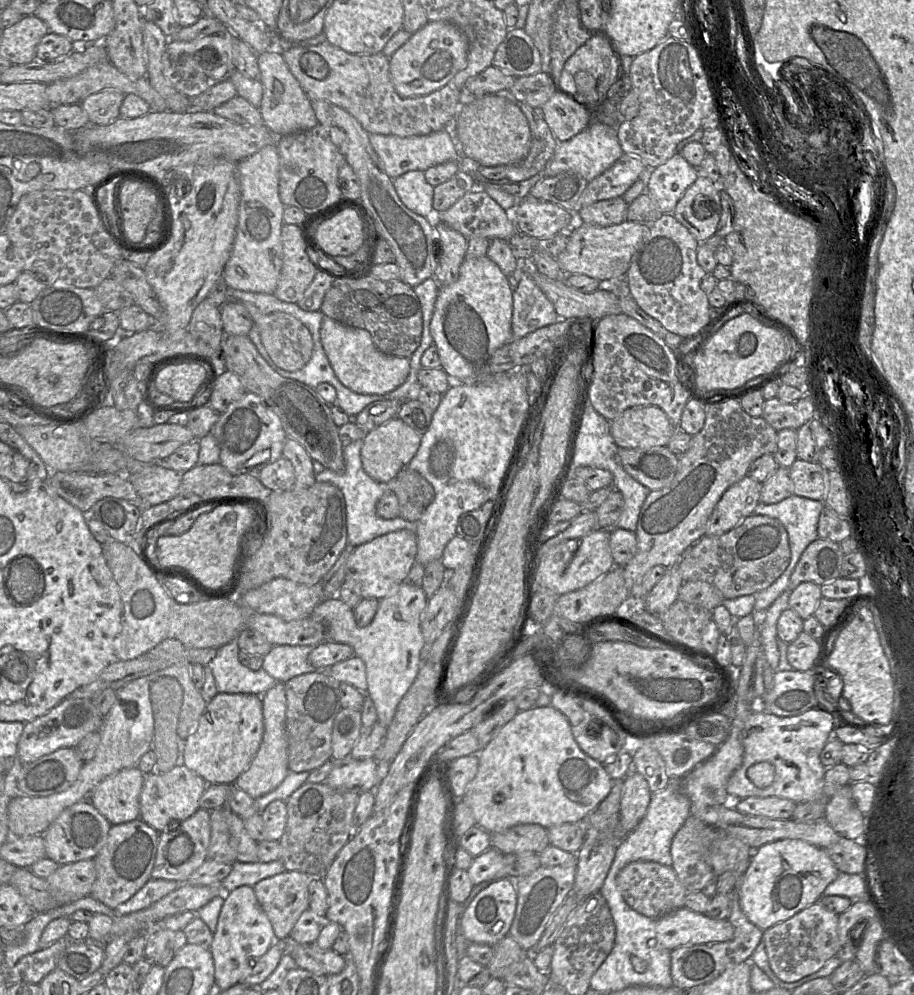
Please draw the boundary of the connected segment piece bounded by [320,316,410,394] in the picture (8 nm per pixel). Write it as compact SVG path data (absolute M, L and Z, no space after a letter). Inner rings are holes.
M324 316L320 328L324 352L338 380L358 394L385 394L402 385L410 371L409 358L386 355L379 351L371 334L364 329L349 327Z

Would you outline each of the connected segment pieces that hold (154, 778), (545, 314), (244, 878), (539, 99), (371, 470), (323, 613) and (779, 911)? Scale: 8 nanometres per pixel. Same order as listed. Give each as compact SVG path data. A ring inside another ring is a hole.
M176 765L166 773L153 771L145 775L145 781L140 795L140 819L158 832L175 831L178 824L200 807L199 800L207 788L206 781L186 766Z
M523 273L513 294L512 335L520 339L560 318L533 278Z
M278 861L263 863L232 863L230 874L222 881L223 893L228 893L240 886L253 887L259 881L285 872L283 863Z
M543 71L517 77L509 89L515 98L532 107L542 107L557 90L550 74Z
M394 417L371 430L362 441L360 456L364 471L377 482L389 482L415 456L421 444L421 436L398 417Z
M403 582L379 600L373 620L365 627L356 624L353 608L338 597L323 599L310 615L325 627L326 641L350 645L354 655L363 660L367 678L366 694L374 703L377 721L385 728L391 724L399 702L418 674L420 651L424 645L420 621L427 601L422 587Z
M781 839L754 850L750 865L740 880L740 904L746 917L762 930L791 918L808 906L819 902L824 890L840 871L825 849L800 839Z

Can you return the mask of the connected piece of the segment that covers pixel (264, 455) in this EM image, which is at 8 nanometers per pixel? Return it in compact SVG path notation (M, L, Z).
M251 392L231 403L220 414L210 434L213 435L220 449L219 463L233 475L250 473L256 476L264 466L283 457L282 449L287 438L278 416L262 398Z

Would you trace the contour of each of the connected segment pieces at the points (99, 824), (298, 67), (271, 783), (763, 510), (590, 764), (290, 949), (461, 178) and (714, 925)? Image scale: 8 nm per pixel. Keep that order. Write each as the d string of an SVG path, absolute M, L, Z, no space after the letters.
M82 800L64 809L42 834L46 857L65 865L81 860L93 859L104 845L110 822L89 802Z
M326 41L314 46L291 47L282 55L310 100L324 100L343 108L369 134L399 137L428 135L444 129L461 104L461 90L449 85L425 96L401 97L390 77L389 57L382 51L357 55Z
M278 682L262 697L264 733L260 748L250 766L234 783L254 800L275 790L288 775L285 683Z
M794 494L775 504L760 502L756 506L753 515L777 519L786 529L791 551L788 570L797 565L807 546L819 538L818 522L823 508L823 501Z
M548 705L533 707L518 713L506 723L498 734L478 753L478 771L476 776L466 786L465 794L457 799L457 805L463 800L472 810L476 825L489 833L500 832L519 824L538 824L550 828L564 823L575 823L583 820L592 812L610 793L614 780L607 774L604 765L585 754L578 746L572 734L571 726L563 713Z
M290 936L280 941L284 941L284 954L289 954L298 968L324 976L338 974L345 968L345 957L332 949L320 949L315 943L300 944Z
M459 170L448 181L434 187L432 204L434 214L447 210L477 187L478 183L469 171Z
M685 906L655 919L655 939L669 950L685 945L725 942L733 937L734 927L728 919L714 920Z

